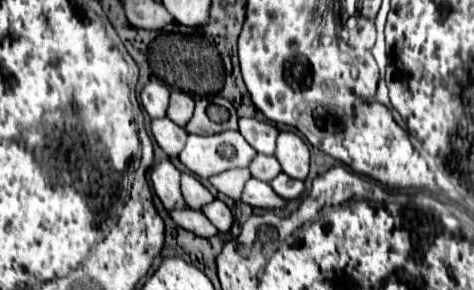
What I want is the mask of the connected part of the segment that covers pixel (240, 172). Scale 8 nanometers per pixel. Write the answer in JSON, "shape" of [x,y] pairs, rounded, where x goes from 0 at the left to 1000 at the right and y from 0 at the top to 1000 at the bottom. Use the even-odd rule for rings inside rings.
{"shape":[[[485,583],[464,603],[451,603],[443,631],[473,672],[481,672],[494,693],[506,693],[511,645],[519,638],[519,617],[527,617],[527,583]]]}

